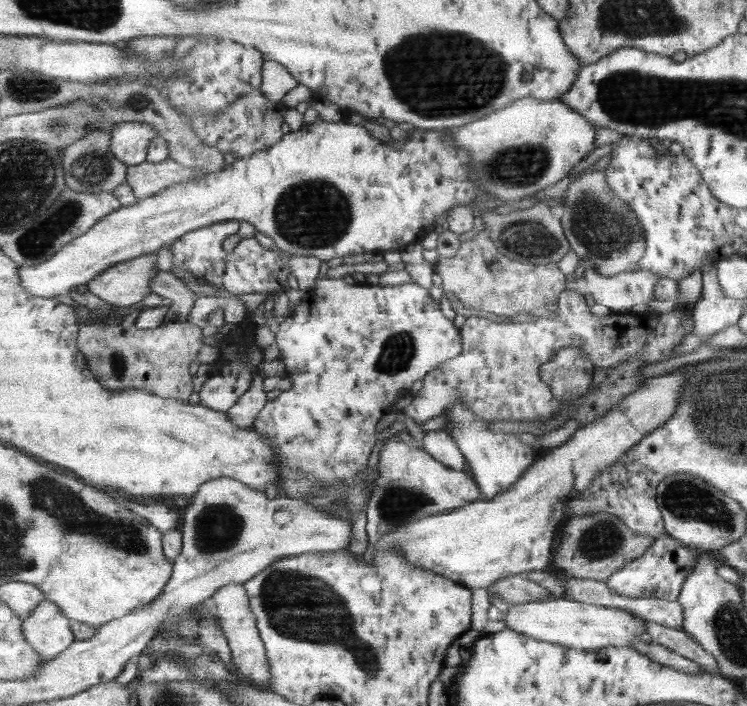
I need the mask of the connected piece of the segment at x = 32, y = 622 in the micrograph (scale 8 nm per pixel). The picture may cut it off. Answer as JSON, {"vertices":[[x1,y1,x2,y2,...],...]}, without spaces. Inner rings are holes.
{"vertices":[[47,599,24,620,24,635,45,662,51,661,76,641,72,623,61,607]]}

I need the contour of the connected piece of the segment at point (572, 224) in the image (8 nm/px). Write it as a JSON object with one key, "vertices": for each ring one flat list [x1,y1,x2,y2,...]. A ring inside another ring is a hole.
{"vertices":[[587,169,577,178,564,198,562,222,564,233,569,239,572,250,579,256,581,265,593,268,603,276,615,276,620,272,636,270,636,264,642,259,645,250,644,230,637,213,619,198,607,184,606,169]]}

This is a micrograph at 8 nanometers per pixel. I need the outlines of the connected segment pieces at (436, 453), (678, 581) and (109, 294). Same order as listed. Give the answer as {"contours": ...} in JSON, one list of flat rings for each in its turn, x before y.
{"contours":[[[432,430,424,432,420,443,431,456,436,457,449,468,457,470,468,469,468,461,464,458,464,452,459,448,458,442,446,430]],[[661,536,653,540,652,545,648,547,648,551,641,558,609,577,607,583,613,593,630,598,657,598,677,601,685,578,692,574,699,562,700,551,683,546,673,538]],[[143,255,117,263,87,285,94,295,112,305,133,306,151,294,152,280,158,270,157,257]]]}

